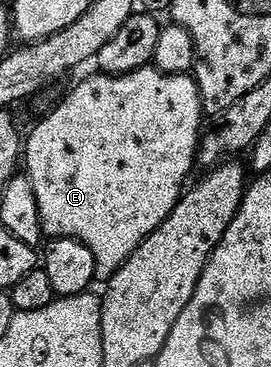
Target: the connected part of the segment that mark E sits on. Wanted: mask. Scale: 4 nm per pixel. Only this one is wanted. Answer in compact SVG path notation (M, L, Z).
M151 65L142 67L123 76L95 76L80 82L36 127L32 135L27 135L26 145L22 150L22 158L28 167L26 173L34 184L34 196L38 196L38 212L42 220L42 228L49 239L77 238L90 252L94 252L96 272L101 279L107 280L116 273L126 260L139 246L158 229L164 221L174 212L174 208L180 202L186 187L189 185L188 177L192 174L192 166L197 165L196 149L200 146L202 125L200 121L206 118L204 105L200 99L200 89L192 74L164 74L161 70Z

